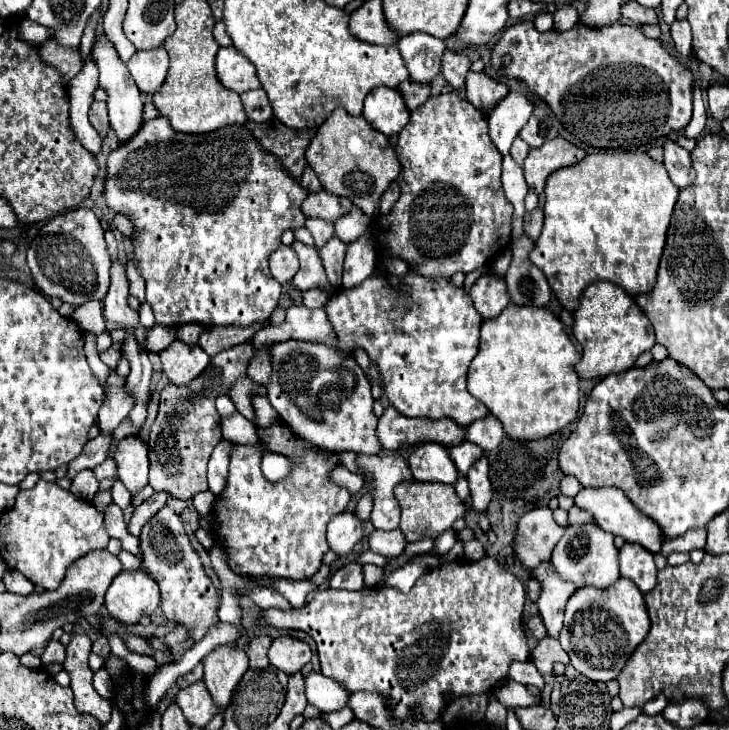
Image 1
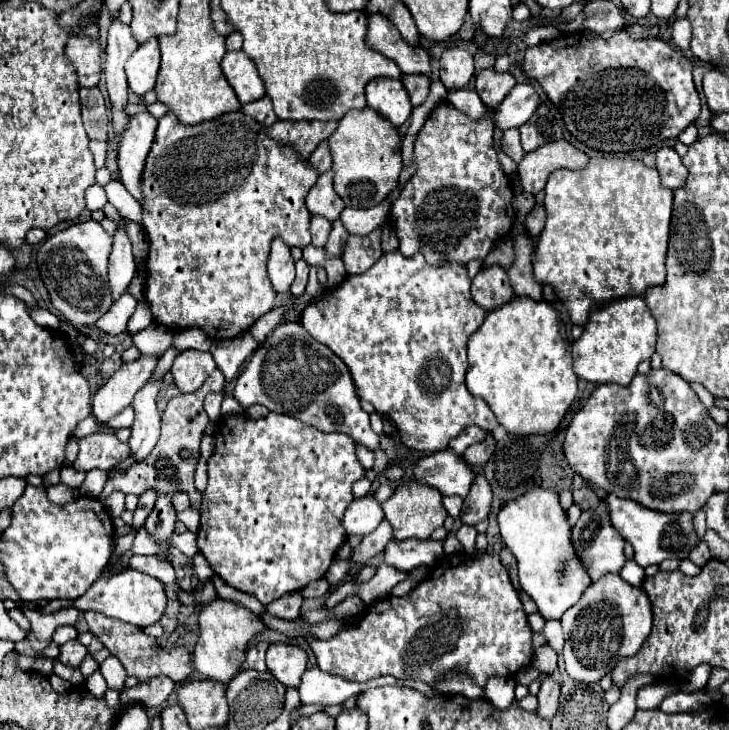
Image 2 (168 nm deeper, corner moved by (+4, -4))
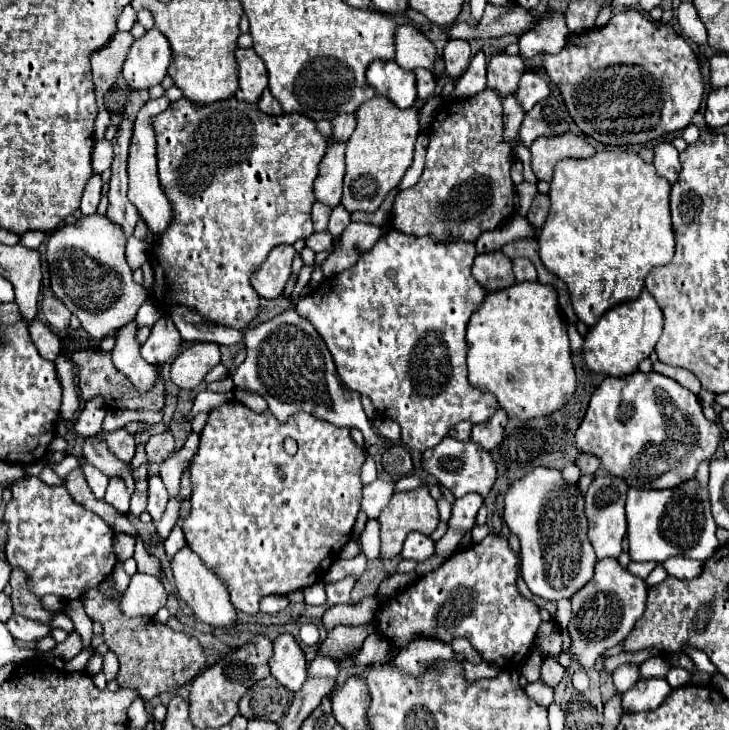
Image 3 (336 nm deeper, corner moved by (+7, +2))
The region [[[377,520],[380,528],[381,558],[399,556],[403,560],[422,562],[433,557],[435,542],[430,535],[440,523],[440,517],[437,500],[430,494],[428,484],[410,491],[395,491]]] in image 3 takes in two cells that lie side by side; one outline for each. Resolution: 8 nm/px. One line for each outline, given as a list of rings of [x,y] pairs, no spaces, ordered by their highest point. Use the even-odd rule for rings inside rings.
[[[428,484],[410,491],[395,491],[377,520],[381,539],[380,557],[385,559],[395,558],[402,551],[404,541],[410,532],[421,532],[427,536],[432,535],[436,525],[440,523],[437,500],[430,494]]]
[[[410,532],[404,541],[399,557],[403,560],[422,562],[433,557],[435,542],[421,532]]]

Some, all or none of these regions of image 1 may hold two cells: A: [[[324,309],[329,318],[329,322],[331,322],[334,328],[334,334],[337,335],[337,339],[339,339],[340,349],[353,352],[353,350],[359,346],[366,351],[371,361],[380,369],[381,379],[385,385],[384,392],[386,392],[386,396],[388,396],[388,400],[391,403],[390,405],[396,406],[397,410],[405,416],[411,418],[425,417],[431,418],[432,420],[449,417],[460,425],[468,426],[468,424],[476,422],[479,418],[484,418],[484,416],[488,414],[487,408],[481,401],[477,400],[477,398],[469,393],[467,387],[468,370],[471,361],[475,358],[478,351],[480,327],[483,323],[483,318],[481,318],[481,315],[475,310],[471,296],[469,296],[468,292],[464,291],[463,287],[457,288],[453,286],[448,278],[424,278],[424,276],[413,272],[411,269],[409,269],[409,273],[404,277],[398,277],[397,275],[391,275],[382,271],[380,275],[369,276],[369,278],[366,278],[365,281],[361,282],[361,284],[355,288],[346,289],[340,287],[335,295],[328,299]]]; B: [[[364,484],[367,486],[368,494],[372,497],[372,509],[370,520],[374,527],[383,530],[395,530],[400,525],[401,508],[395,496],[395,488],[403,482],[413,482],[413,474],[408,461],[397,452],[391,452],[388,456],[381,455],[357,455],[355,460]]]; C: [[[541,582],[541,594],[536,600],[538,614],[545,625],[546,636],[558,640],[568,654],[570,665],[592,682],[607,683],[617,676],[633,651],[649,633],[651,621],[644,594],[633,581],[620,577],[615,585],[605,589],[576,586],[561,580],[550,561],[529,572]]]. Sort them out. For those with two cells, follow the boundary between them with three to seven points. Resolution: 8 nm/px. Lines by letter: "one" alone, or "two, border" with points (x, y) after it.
A: one
B: one
C: two, border (576, 589), (566, 599), (563, 624), (557, 639)

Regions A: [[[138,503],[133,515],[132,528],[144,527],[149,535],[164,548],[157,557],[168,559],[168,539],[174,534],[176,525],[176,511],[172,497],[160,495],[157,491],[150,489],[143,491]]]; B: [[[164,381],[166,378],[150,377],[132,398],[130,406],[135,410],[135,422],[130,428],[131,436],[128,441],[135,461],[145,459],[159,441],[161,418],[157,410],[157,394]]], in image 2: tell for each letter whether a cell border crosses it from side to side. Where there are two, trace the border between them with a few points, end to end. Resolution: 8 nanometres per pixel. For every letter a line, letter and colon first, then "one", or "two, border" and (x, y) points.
A: two, border (159, 494), (155, 499), (152, 510), (144, 519), (144, 526)
B: one

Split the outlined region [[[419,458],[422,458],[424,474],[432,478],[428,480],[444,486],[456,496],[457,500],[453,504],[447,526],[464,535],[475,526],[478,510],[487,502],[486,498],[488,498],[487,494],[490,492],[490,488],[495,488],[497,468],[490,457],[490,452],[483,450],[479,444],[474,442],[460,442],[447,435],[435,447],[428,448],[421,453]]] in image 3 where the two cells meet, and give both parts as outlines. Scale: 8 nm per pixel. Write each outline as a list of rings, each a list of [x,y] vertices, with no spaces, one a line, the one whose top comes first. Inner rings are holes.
[[[447,435],[435,447],[428,448],[421,453],[419,458],[422,458],[424,474],[432,478],[428,480],[444,486],[457,499],[473,492],[481,494],[483,498],[488,498],[487,494],[490,492],[490,488],[495,488],[495,481],[497,481],[496,465],[490,457],[490,452],[483,450],[479,444],[474,442],[460,442]]]
[[[476,492],[458,498],[455,500],[455,504],[453,504],[452,514],[449,522],[447,522],[447,526],[464,535],[465,532],[470,531],[475,526],[478,510],[486,502],[486,498],[483,498],[481,494]]]

